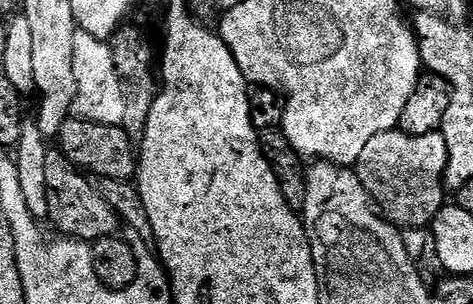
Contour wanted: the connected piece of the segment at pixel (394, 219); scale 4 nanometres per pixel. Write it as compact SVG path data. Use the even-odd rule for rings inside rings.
M399 128L378 133L365 145L365 150L356 161L354 169L363 187L371 195L379 213L399 229L429 227L442 206L445 205L444 190L446 191L448 149L441 131L427 133L423 136L412 136Z

